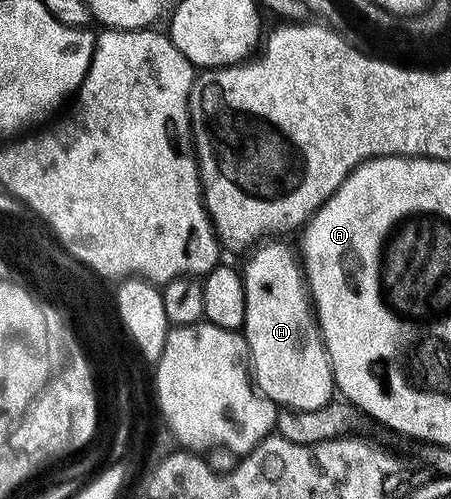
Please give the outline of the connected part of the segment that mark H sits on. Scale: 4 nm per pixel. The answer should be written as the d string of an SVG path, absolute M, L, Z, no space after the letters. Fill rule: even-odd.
M266 241L249 252L246 268L241 268L244 285L244 325L248 363L257 390L279 408L292 411L320 409L335 398L334 370L326 352L326 342L318 330L318 316L310 297L310 289L300 262L300 255L286 243Z

